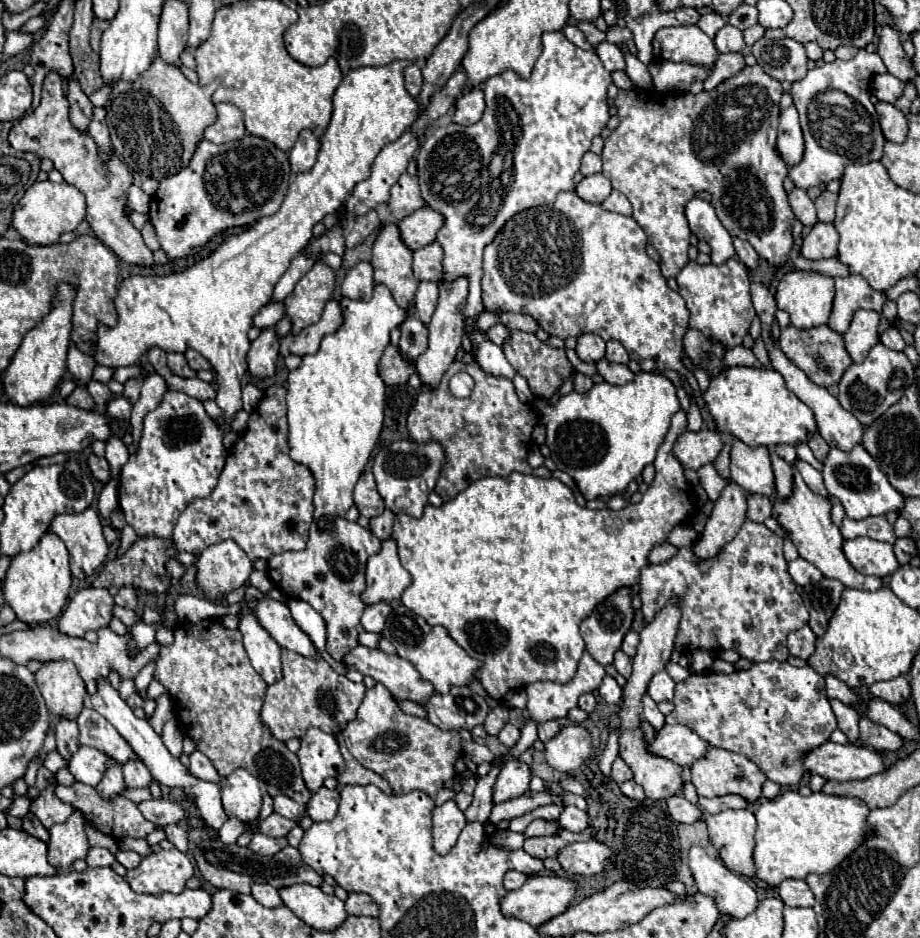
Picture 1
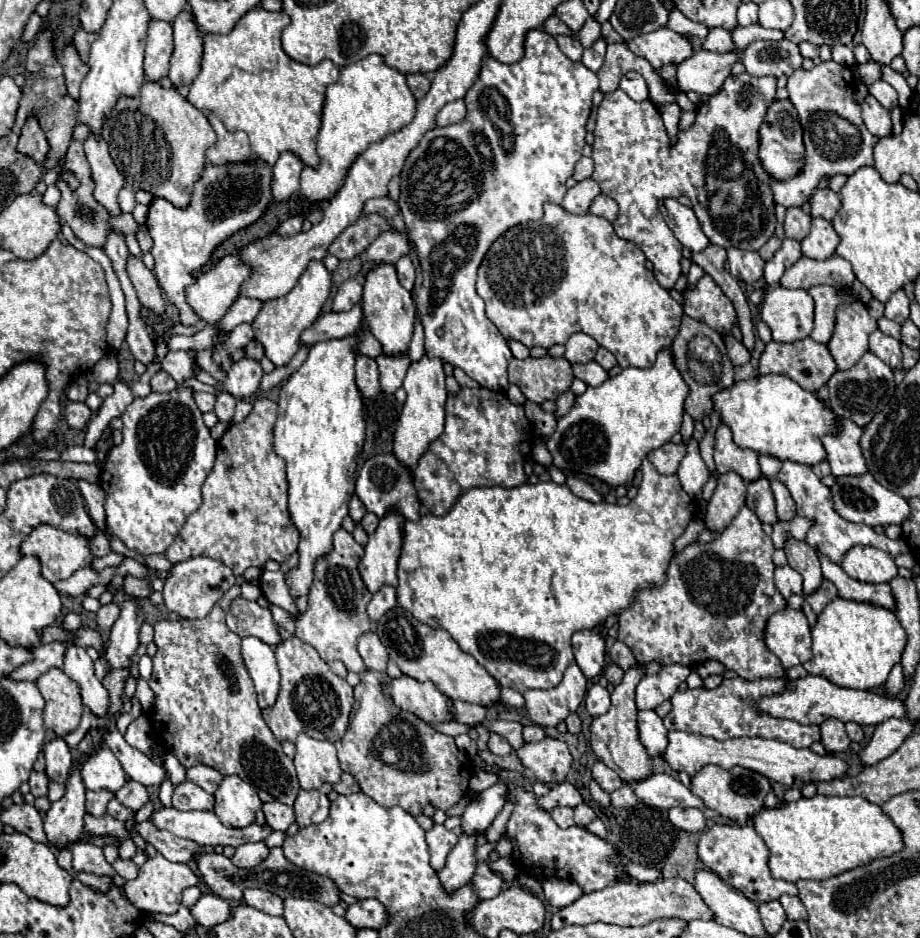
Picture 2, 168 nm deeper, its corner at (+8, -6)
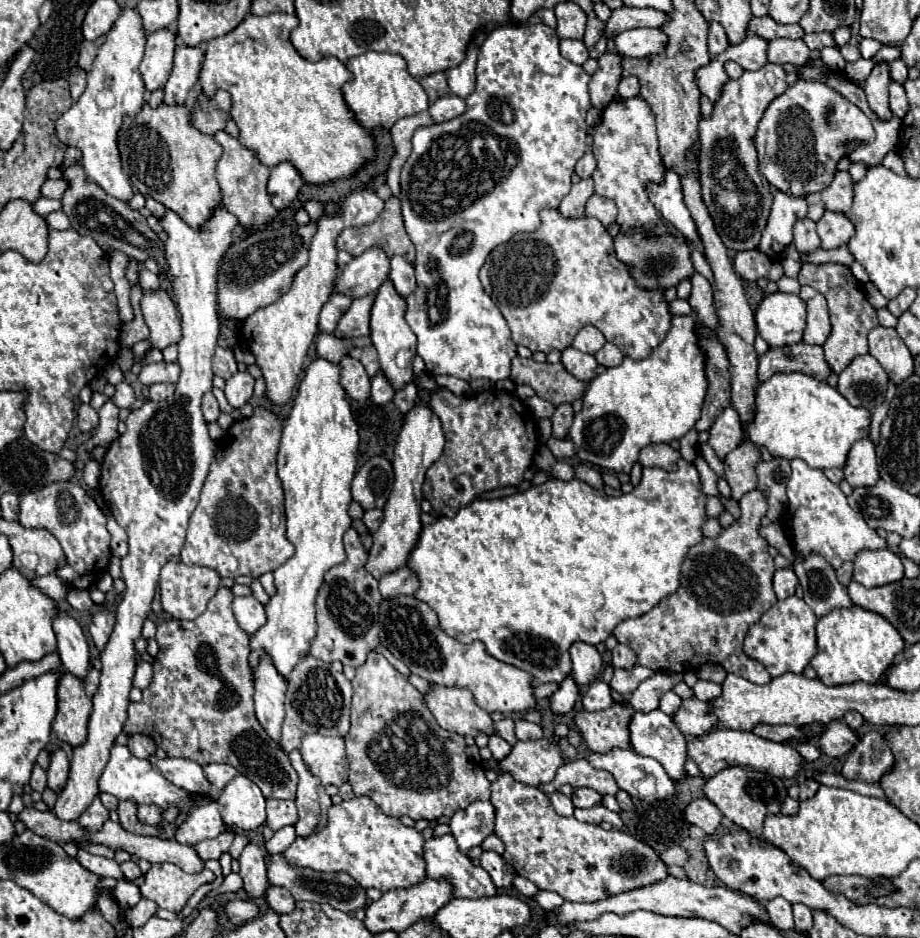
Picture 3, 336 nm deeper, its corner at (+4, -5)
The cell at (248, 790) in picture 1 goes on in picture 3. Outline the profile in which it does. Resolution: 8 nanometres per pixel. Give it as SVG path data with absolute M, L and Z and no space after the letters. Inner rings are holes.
M237 775L219 793L221 817L237 833L249 833L265 823L265 797L261 789L243 775Z

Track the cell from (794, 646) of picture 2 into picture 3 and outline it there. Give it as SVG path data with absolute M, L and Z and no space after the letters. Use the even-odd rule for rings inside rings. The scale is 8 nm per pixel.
M797 595L787 597L785 601L777 601L769 611L763 613L763 617L755 625L751 625L751 631L747 631L743 653L749 659L759 661L771 677L779 677L783 673L803 673L803 669L817 653L815 623L815 613Z

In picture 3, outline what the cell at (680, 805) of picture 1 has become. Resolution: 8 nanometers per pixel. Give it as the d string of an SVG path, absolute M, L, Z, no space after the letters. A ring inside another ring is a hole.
M697 799L693 801L687 811L685 811L685 817L689 823L701 827L707 835L713 835L715 829L721 825L721 819L723 819L723 813L707 799Z

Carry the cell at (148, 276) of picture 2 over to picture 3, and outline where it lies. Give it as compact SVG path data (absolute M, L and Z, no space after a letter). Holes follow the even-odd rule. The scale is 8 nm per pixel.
M143 291L141 309L145 323L149 327L149 341L155 349L163 351L169 345L175 345L181 339L181 321L175 309L175 303L169 295L159 291Z

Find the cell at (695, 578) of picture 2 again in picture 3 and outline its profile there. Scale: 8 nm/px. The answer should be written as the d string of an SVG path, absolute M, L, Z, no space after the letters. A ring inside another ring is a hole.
M753 489L739 499L739 505L741 505L741 519L737 519L731 527L723 529L719 537L703 539L701 543L689 549L683 561L681 587L677 589L677 593L661 599L661 603L649 613L629 621L621 621L615 627L613 637L617 639L617 643L623 643L635 651L639 665L663 673L697 673L701 665L717 663L727 673L741 675L743 679L749 679L753 683L765 685L771 681L767 669L761 663L743 655L743 639L749 627L757 623L759 617L777 603L771 585L775 573L773 557L767 553L769 549L767 541L759 535L761 517L767 513L767 499L759 489Z

